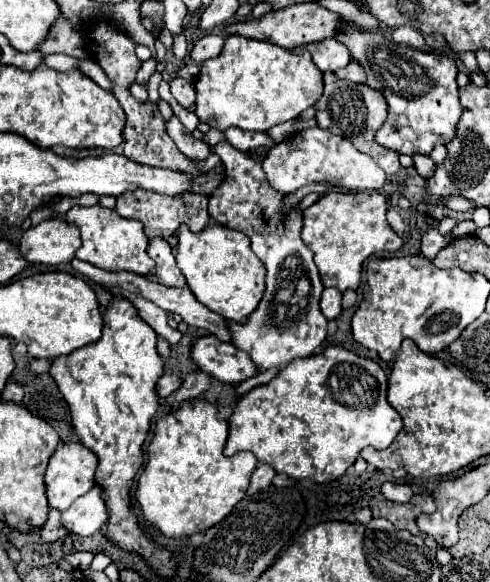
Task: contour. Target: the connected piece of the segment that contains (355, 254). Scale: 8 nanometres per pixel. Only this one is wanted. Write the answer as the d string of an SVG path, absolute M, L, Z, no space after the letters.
M330 192L322 196L316 204L304 210L304 228L302 228L302 240L306 246L314 252L314 262L320 270L320 278L324 286L334 286L340 292L352 288L356 290L360 286L360 274L362 274L362 262L374 254L374 252L396 252L402 246L402 238L390 228L386 222L386 210L388 210L388 198L380 192Z

